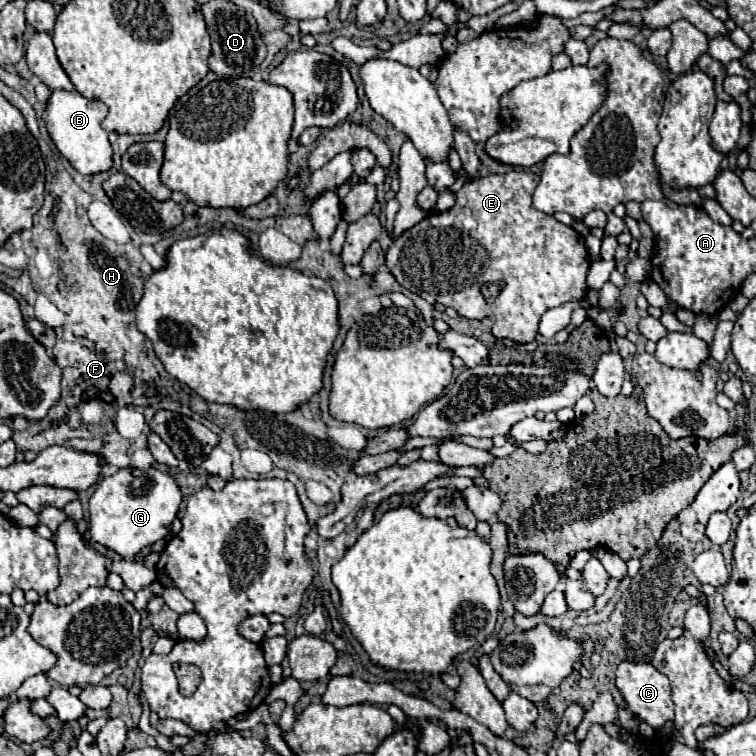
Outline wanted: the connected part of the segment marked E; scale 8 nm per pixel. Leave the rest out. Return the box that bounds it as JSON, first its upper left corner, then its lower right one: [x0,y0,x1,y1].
[386,170,590,342]

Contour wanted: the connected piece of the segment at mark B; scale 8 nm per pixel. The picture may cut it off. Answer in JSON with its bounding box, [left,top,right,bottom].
[44,90,112,174]

